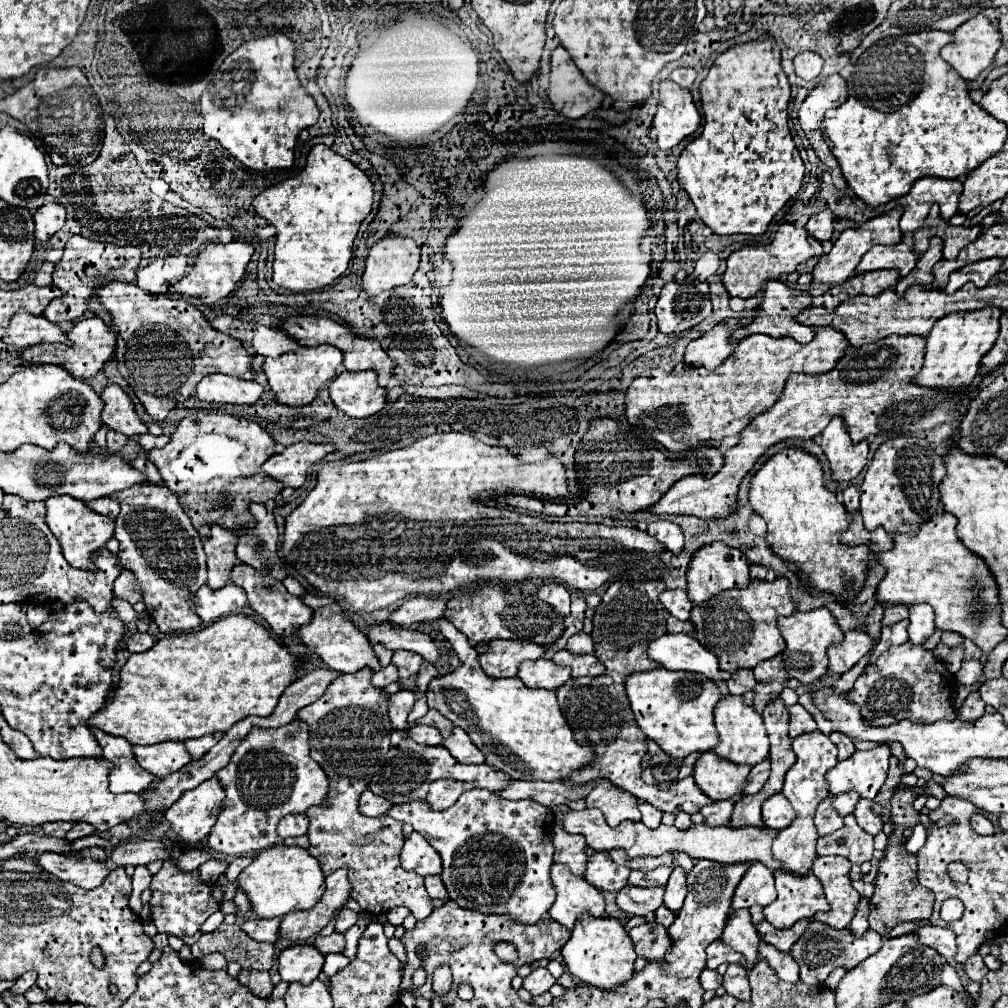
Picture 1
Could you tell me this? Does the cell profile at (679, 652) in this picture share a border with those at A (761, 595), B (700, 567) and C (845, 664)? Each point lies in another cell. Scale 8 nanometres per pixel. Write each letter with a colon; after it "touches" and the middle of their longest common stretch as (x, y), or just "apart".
A: touches (709, 651)
B: apart
C: apart

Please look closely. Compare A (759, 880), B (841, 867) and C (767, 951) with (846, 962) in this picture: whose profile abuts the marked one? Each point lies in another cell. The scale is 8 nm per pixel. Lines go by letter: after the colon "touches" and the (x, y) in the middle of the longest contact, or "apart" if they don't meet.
A: apart
B: touches (830, 925)
C: touches (797, 964)

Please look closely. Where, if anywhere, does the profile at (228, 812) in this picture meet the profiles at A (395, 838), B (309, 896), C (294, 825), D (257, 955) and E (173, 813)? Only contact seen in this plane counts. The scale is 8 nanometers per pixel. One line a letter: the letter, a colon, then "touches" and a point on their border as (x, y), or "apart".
A: touches (317, 763)
B: touches (265, 848)
C: touches (283, 817)
D: apart
E: touches (222, 801)

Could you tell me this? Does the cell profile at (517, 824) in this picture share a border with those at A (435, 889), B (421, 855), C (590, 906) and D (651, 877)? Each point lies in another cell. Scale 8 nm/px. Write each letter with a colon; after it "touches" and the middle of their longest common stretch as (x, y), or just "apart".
A: touches (444, 886)
B: touches (433, 847)
C: touches (553, 887)
D: apart

